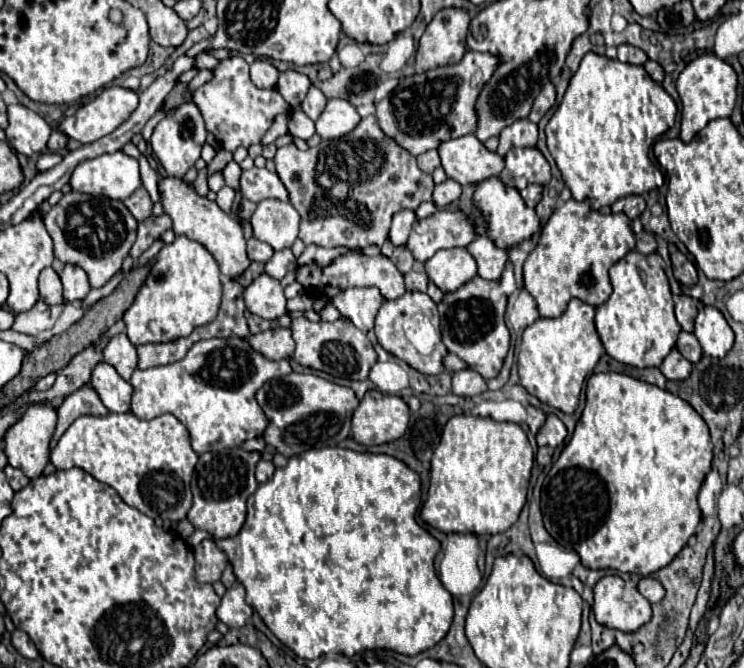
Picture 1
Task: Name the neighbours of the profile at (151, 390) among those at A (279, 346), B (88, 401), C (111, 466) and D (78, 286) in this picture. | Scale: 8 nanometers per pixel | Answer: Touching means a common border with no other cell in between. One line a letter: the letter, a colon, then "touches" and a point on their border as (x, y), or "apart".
A: touches (262, 353)
B: apart
C: touches (177, 419)
D: apart

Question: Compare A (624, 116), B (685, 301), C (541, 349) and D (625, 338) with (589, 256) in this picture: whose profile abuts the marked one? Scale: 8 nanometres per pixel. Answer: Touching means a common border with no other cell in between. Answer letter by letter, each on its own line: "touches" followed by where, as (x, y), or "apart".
A: touches (577, 200)
B: apart
C: touches (566, 307)
D: touches (609, 278)

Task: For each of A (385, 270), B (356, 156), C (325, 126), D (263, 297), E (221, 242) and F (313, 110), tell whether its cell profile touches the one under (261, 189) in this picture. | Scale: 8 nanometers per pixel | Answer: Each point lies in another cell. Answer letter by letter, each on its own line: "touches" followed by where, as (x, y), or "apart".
A: apart
B: touches (284, 185)
C: apart
D: apart
E: apart
F: apart

